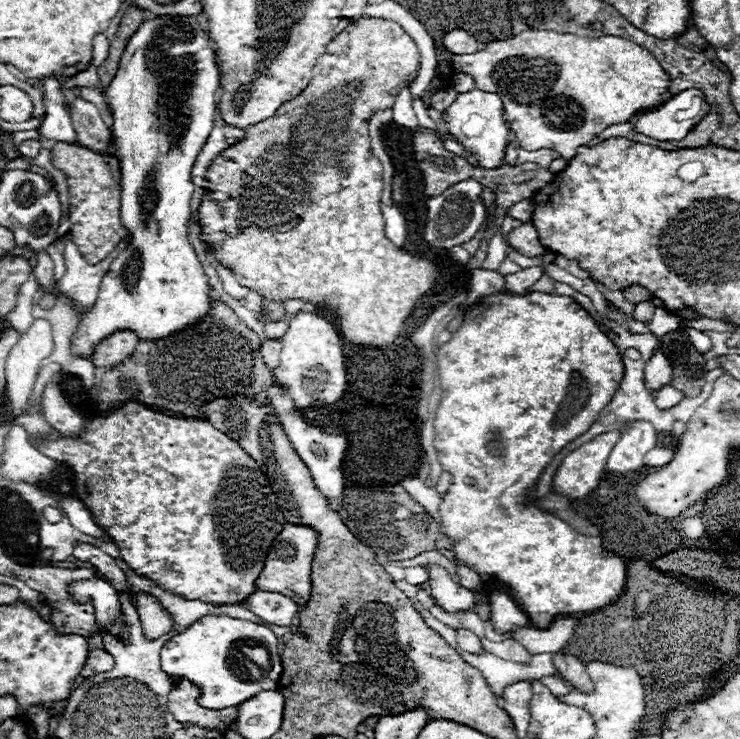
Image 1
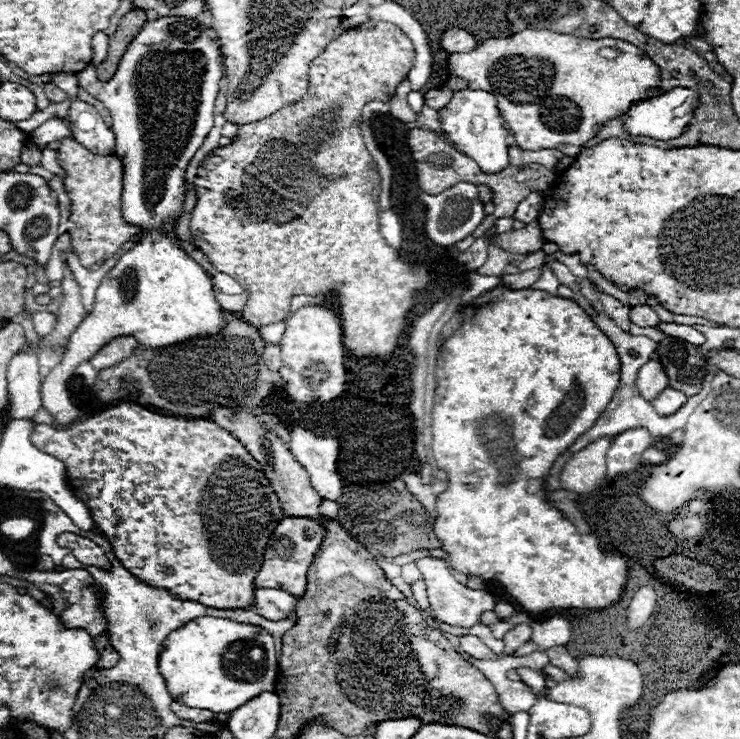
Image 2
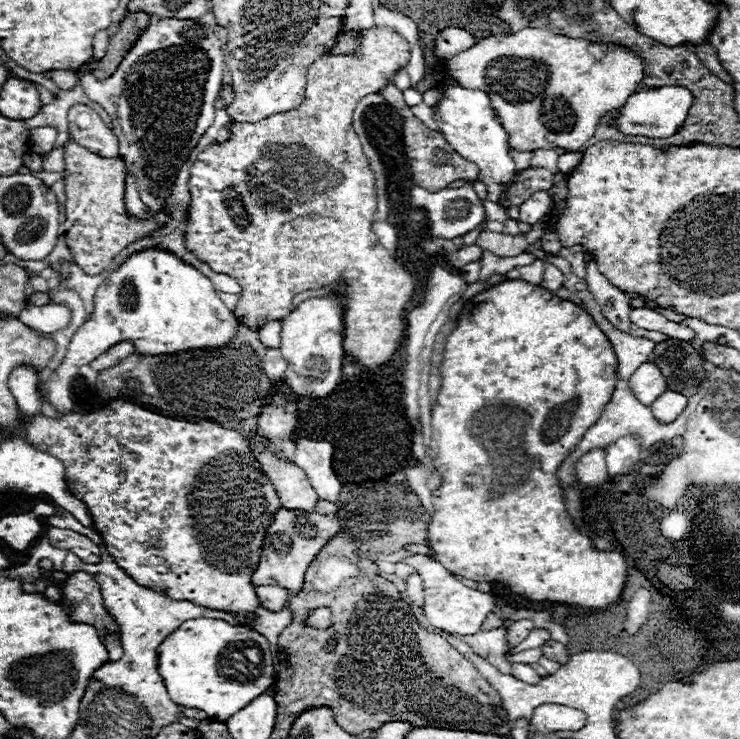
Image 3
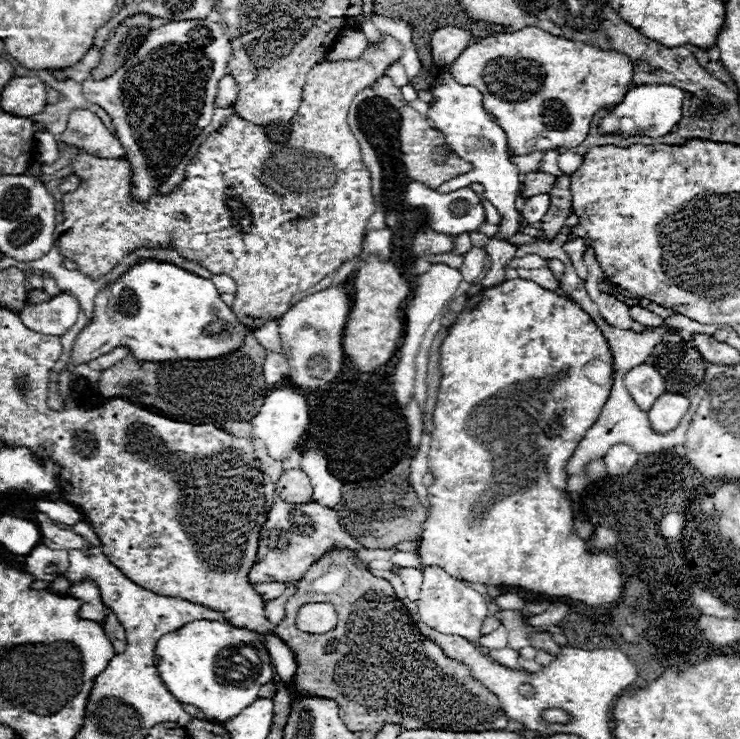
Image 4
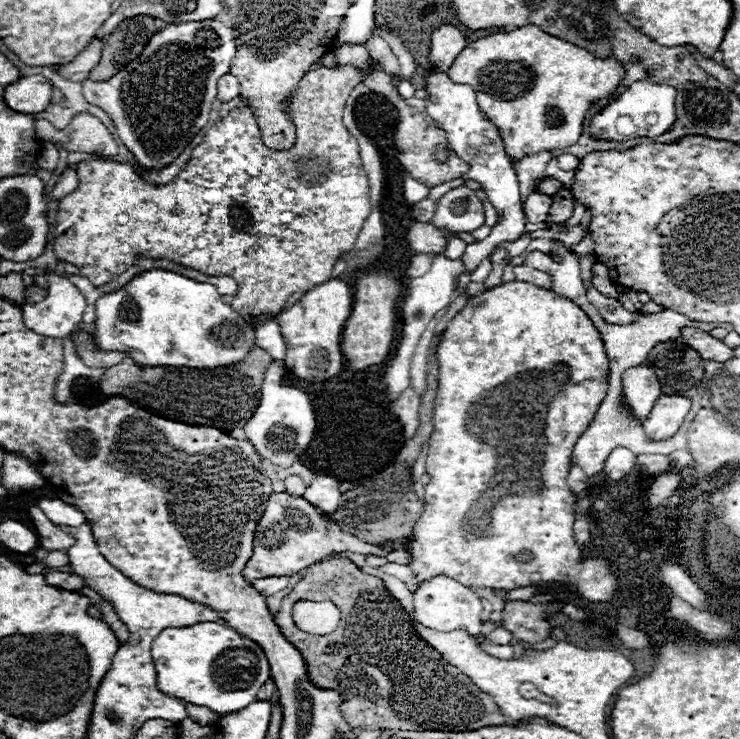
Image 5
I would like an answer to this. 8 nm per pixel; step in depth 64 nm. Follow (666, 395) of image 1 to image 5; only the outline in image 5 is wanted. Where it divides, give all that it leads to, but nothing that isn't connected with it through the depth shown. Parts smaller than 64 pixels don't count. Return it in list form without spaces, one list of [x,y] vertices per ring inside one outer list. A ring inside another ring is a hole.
[[[660,396],[658,402],[654,404],[654,408],[652,408],[652,414],[644,422],[646,436],[654,442],[672,438],[680,430],[690,406],[692,406],[690,398]]]

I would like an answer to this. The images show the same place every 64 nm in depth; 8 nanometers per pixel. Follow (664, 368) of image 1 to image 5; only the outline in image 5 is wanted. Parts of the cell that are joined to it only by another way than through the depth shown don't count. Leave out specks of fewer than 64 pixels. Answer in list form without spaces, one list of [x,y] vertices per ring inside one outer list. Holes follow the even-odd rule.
[[[634,366],[624,372],[622,376],[622,400],[638,418],[644,422],[650,416],[650,410],[658,396],[662,394],[660,382],[656,374],[646,366]]]

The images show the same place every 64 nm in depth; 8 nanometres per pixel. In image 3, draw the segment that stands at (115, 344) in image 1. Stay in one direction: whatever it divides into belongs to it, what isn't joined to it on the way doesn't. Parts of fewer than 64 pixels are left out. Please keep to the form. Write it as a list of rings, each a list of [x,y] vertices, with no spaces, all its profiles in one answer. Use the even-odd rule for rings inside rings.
[[[120,342],[120,344],[116,344],[116,346],[112,346],[106,354],[102,354],[102,356],[98,356],[94,362],[90,362],[90,366],[92,366],[94,370],[106,370],[106,368],[116,366],[120,360],[124,360],[124,358],[130,356],[130,354],[134,354],[132,342]]]

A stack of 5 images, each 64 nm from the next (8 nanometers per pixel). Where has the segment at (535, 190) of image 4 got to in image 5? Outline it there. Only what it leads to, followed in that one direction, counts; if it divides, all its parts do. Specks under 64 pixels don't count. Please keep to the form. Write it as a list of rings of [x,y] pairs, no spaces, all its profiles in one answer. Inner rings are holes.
[[[544,178],[538,182],[536,190],[542,192],[542,194],[548,194],[548,196],[554,196],[558,190],[562,188],[562,184],[556,180],[556,178]]]

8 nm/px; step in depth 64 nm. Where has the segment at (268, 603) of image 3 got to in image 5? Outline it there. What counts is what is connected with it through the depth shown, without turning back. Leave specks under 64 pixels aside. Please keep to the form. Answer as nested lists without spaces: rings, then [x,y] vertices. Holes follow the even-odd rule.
[[[258,578],[252,582],[252,586],[264,596],[272,596],[274,592],[284,590],[284,578]]]

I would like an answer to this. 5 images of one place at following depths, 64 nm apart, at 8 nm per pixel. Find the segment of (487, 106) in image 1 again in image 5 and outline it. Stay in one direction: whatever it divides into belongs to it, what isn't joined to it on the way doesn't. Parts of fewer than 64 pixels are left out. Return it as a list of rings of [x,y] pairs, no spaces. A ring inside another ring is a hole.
[[[432,72],[426,78],[426,92],[428,92],[428,98],[426,98],[428,116],[438,124],[438,128],[446,130],[450,148],[470,164],[470,170],[458,180],[452,180],[452,182],[446,182],[446,184],[440,184],[440,186],[432,188],[428,192],[428,196],[412,208],[412,214],[420,222],[430,222],[432,216],[434,216],[432,212],[436,210],[436,198],[442,198],[442,194],[446,194],[450,188],[456,188],[456,186],[464,184],[466,178],[472,178],[472,180],[480,182],[482,190],[486,192],[486,198],[492,202],[492,206],[498,212],[498,224],[492,228],[488,238],[484,238],[482,242],[474,242],[474,244],[466,246],[466,252],[464,252],[462,258],[466,262],[466,272],[470,272],[470,270],[476,268],[476,264],[480,260],[488,258],[490,250],[498,242],[514,242],[514,240],[518,240],[526,234],[526,216],[524,216],[524,206],[522,206],[522,200],[520,200],[518,178],[516,178],[516,170],[512,168],[512,160],[504,152],[504,142],[502,142],[496,126],[478,108],[476,92],[474,92],[472,86],[454,84],[448,78],[446,72]]]

